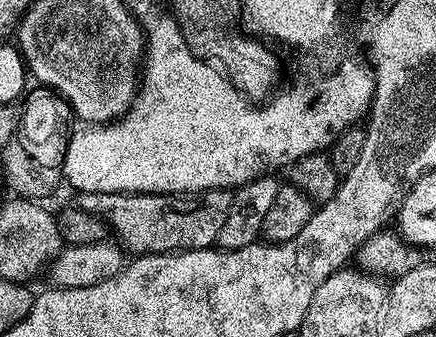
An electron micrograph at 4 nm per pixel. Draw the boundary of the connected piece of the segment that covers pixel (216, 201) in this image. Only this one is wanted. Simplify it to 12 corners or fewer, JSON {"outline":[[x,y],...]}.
{"outline":[[78,193],[134,255],[211,248],[234,202],[203,193]]}

